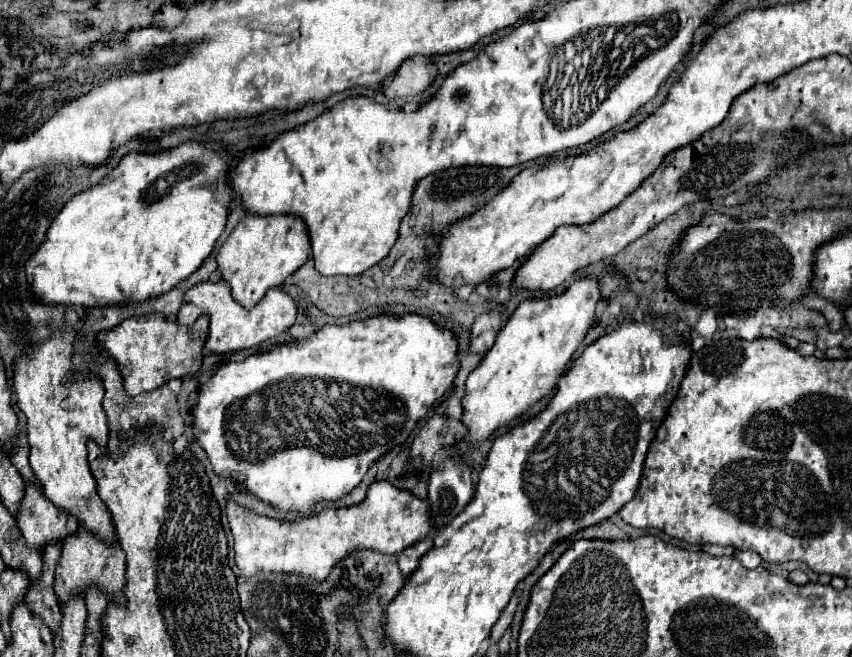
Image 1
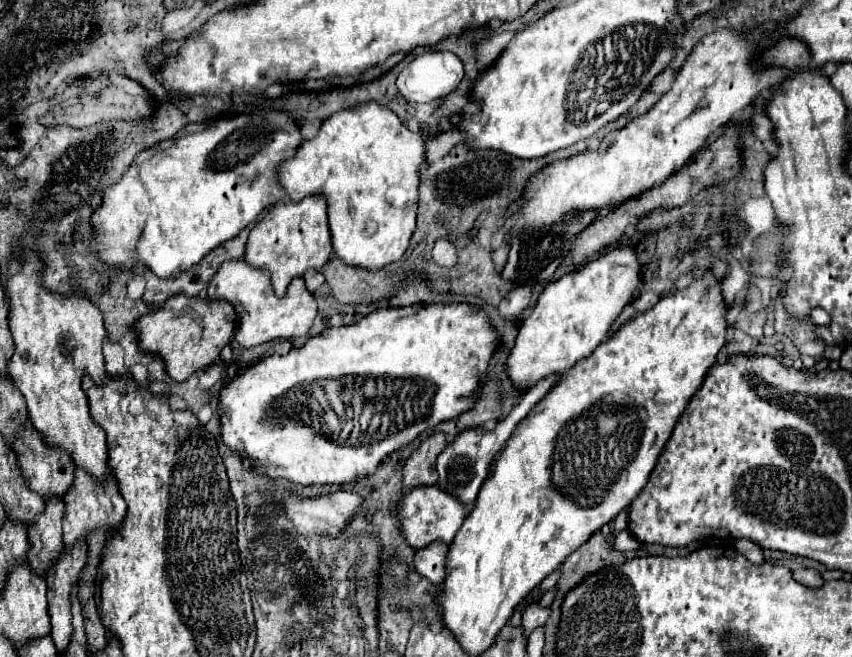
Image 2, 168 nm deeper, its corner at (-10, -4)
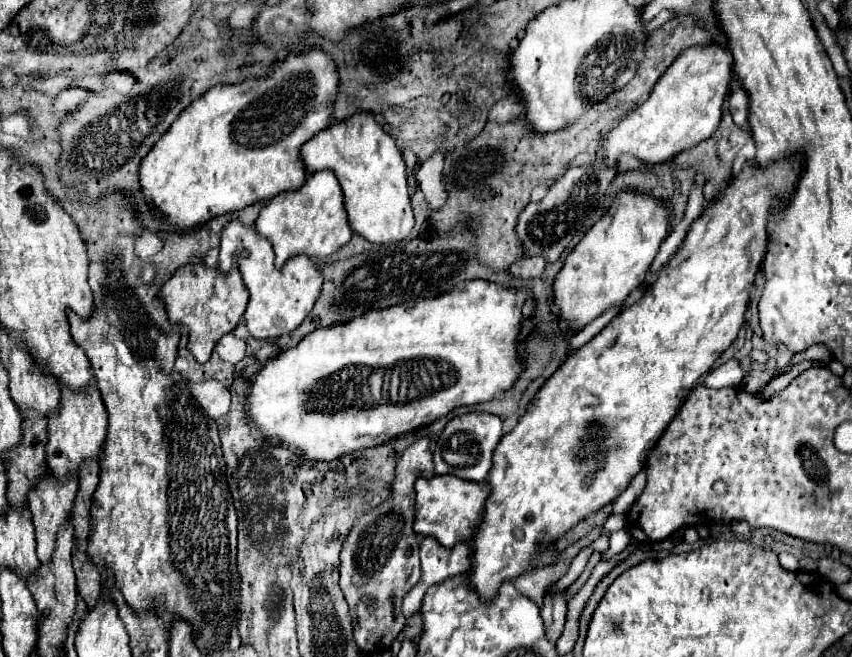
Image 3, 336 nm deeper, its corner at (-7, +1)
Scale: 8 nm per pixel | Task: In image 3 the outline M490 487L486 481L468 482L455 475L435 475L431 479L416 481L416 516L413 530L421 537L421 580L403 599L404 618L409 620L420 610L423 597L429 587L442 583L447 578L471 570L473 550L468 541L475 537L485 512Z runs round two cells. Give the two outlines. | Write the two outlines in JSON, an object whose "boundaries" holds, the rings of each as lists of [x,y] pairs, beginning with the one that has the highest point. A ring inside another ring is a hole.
{"boundaries":[[[[451,474],[417,479],[413,530],[420,537],[435,537],[442,547],[453,548],[456,543],[468,542],[478,532],[489,495],[486,481],[468,482]]],[[[422,536],[420,540],[421,580],[403,599],[404,618],[409,620],[420,610],[429,587],[447,578],[471,570],[473,550],[468,542],[456,543],[453,548],[442,547],[435,537]]]]}

